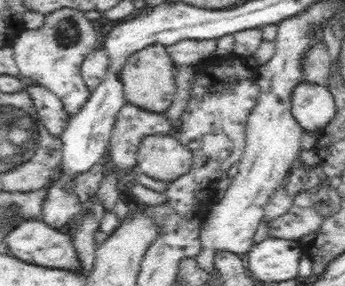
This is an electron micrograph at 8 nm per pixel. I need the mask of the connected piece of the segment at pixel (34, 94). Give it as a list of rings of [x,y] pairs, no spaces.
[[[25,85],[24,88],[33,99],[38,119],[53,136],[60,137],[68,125],[67,112],[61,99],[41,85]]]

